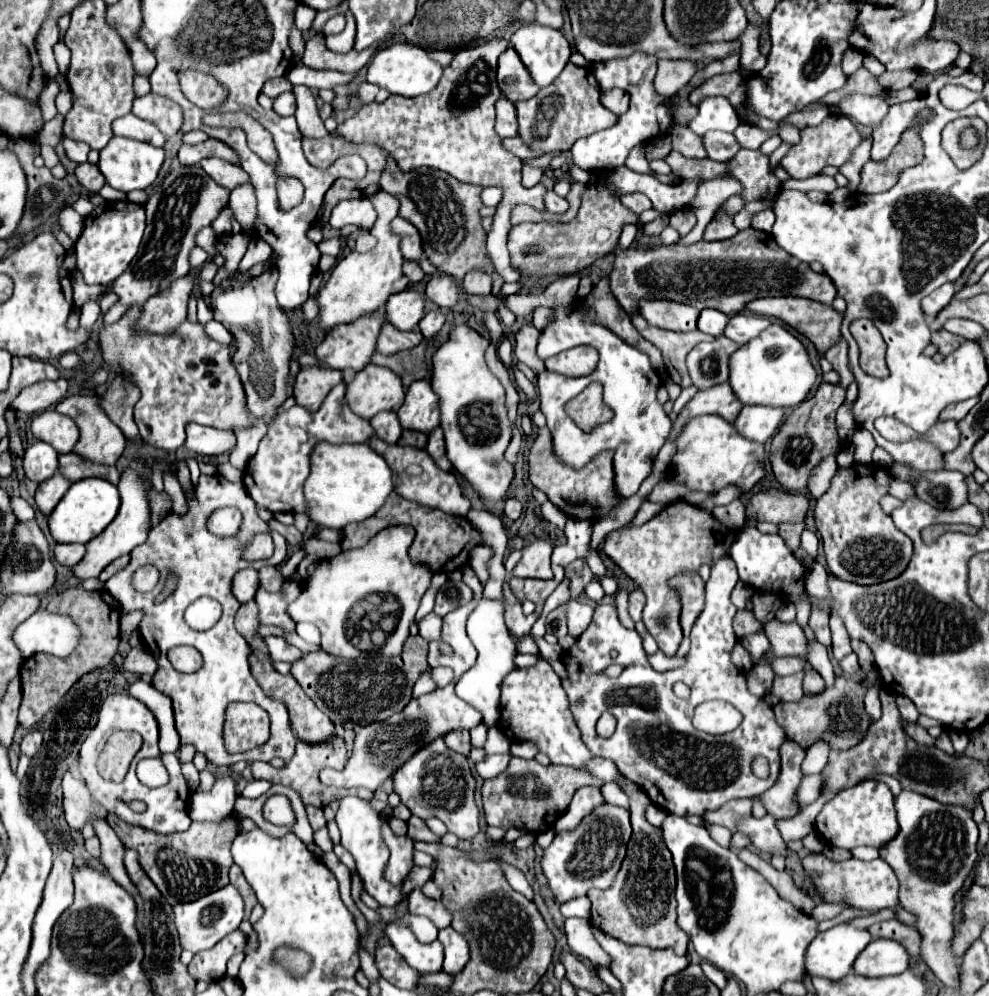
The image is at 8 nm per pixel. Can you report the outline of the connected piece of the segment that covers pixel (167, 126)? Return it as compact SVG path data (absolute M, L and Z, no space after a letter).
M154 93L138 97L134 101L132 113L142 117L142 119L154 121L154 125L166 137L176 135L180 131L180 125L182 125L182 111L180 111L180 107L176 103L172 103L172 101L168 101L168 99L156 97Z

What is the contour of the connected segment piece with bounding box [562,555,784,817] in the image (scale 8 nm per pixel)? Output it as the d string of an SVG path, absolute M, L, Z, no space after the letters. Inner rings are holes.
M730 555L720 557L720 561L712 565L710 579L706 581L706 603L692 627L688 661L678 669L666 673L654 671L642 649L642 638L618 621L612 603L600 603L596 607L590 627L562 657L566 667L562 687L568 695L584 745L590 753L616 761L622 769L634 769L634 781L638 785L650 785L650 801L674 815L702 817L706 811L716 811L732 799L756 797L774 785L780 771L778 749L784 741L784 729L776 723L772 707L748 691L744 673L730 661L730 651L736 643L732 631L736 607L730 601L730 593L736 583L738 573L734 561ZM594 637L600 641L598 645L590 643ZM612 649L618 651L616 663L624 667L616 679L602 675L602 669L614 661L610 657ZM678 681L690 687L690 699L674 695L672 687ZM628 687L638 687L640 691L614 691ZM580 697L584 697L584 705L578 705L576 709ZM710 699L728 701L744 715L744 721L736 731L714 737L694 729L692 715L696 705ZM602 713L612 713L618 721L616 731L608 739L596 735L596 721ZM756 755L764 755L770 761L768 779L758 779L752 773L750 763Z

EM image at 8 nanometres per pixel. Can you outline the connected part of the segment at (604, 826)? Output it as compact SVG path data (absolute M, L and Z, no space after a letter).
M602 805L588 815L576 831L558 833L542 857L542 869L554 897L564 903L572 897L586 895L592 887L608 889L626 855L630 833L630 813L616 805Z

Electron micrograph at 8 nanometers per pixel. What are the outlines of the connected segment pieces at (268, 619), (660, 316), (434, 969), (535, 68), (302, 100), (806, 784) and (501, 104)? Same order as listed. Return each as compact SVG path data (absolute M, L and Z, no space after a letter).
M290 583L286 587L286 593L266 593L259 587L255 594L255 601L260 607L260 623L262 625L280 625L288 632L295 632L296 623L286 613L286 605L289 605L300 593L300 583Z
M642 301L642 317L660 329L692 331L696 329L698 309L674 301Z
M388 925L386 935L390 937L396 951L406 959L406 963L420 973L438 973L442 971L444 951L440 943L420 943L410 929L404 925Z
M538 23L520 25L510 41L538 87L550 85L560 75L560 69L564 69L572 53L570 43L560 31Z
M294 85L292 89L298 109L296 109L296 121L300 127L300 133L304 137L320 137L320 135L328 135L320 115L318 115L318 107L316 107L316 97L314 91L308 89L306 85Z
M820 773L808 775L800 783L796 799L802 806L810 805L810 803L814 803L820 797L820 791L822 791L822 775Z
M500 97L496 101L496 133L500 137L516 137L518 125L516 125L516 109L514 103L506 97Z

